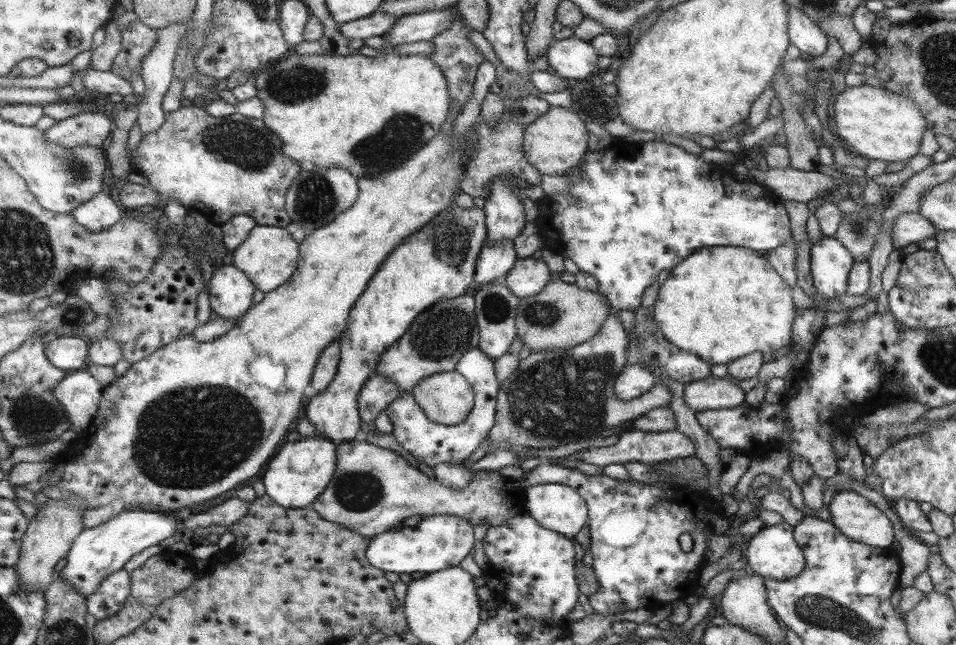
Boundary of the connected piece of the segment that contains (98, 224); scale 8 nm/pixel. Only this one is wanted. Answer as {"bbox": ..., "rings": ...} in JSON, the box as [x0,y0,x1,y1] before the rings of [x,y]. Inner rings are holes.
{"bbox":[74,189,127,232],"rings":[[[107,189],[93,200],[75,209],[74,218],[91,232],[103,232],[115,226],[127,212],[117,201],[115,195]]]}

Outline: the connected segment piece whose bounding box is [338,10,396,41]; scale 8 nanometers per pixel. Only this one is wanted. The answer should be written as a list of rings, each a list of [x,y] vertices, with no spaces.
[[[377,10],[365,18],[338,24],[338,31],[343,38],[362,41],[372,36],[382,36],[395,19],[394,16]]]

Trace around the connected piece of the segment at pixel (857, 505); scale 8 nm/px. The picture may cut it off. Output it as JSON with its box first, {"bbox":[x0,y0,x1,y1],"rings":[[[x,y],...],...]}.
{"bbox":[827,490,893,548],"rings":[[[843,490],[835,493],[827,510],[834,524],[843,536],[872,547],[887,548],[893,540],[893,530],[888,518],[871,501],[856,492]]]}

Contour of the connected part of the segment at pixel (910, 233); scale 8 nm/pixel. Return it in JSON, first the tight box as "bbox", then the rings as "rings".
{"bbox":[890,212,936,250],"rings":[[[903,212],[890,226],[890,241],[894,249],[900,250],[906,244],[916,244],[920,240],[933,237],[936,232],[927,218],[915,212]]]}

